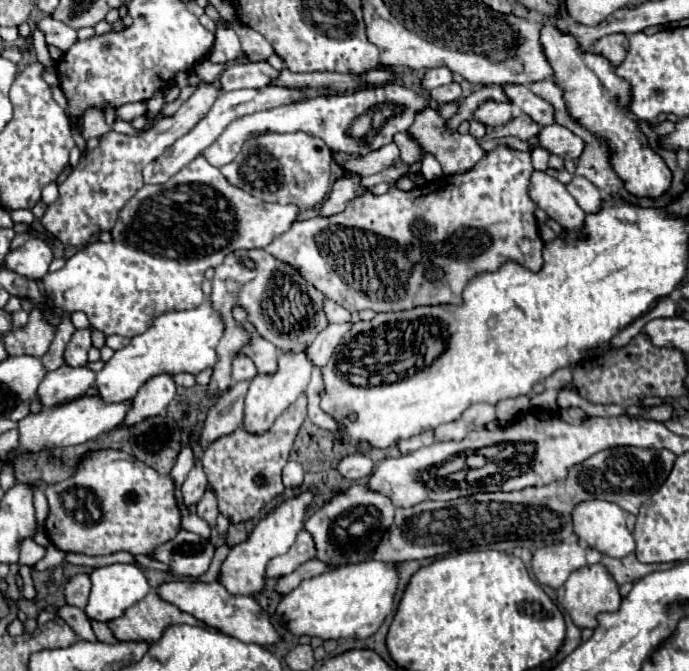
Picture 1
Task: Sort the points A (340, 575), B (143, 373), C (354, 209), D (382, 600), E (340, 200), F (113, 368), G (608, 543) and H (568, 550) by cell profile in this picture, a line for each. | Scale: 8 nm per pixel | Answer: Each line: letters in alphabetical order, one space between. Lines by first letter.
A D
B F
C
E
G
H

